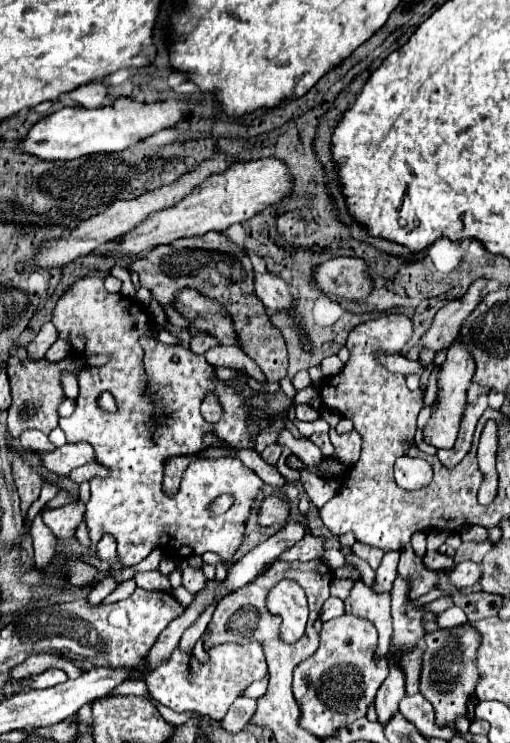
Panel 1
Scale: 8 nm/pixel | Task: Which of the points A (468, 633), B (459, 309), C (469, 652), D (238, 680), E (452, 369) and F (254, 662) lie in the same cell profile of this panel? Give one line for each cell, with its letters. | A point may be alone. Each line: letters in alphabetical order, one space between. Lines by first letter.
A C
B
D F
E

